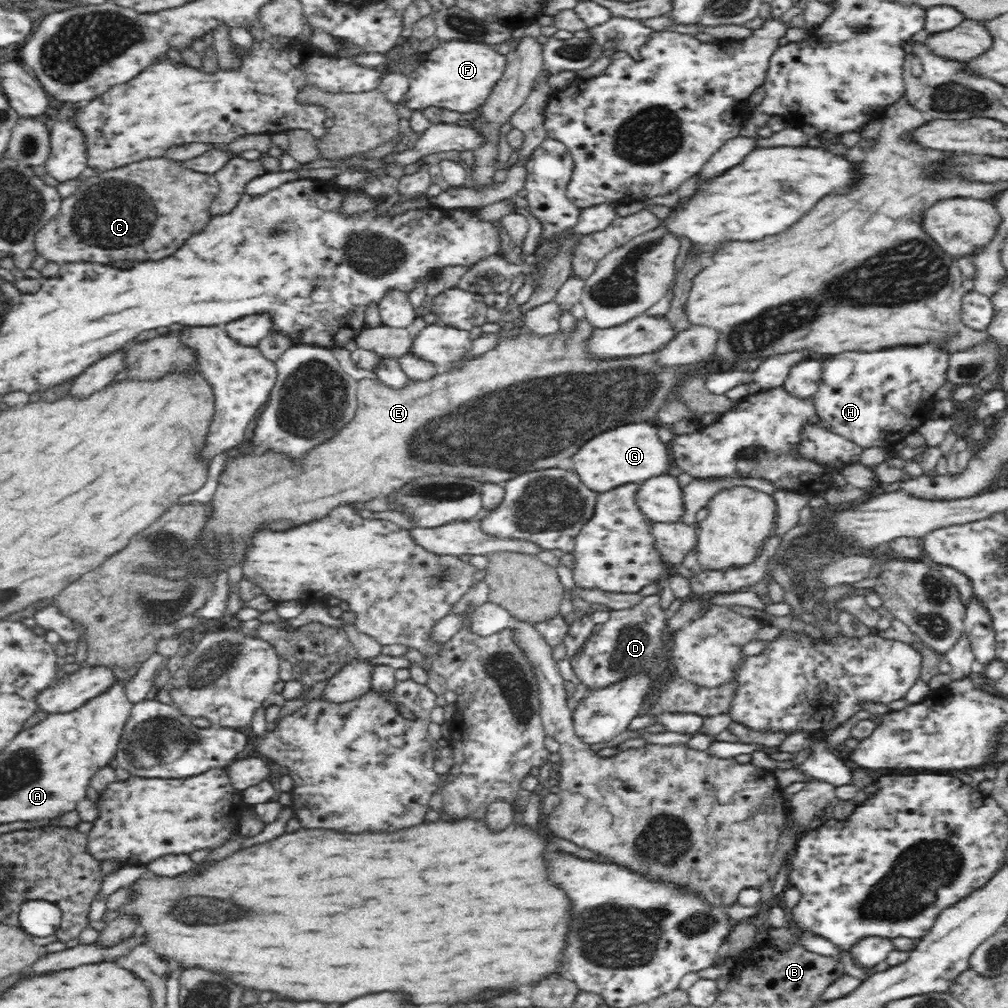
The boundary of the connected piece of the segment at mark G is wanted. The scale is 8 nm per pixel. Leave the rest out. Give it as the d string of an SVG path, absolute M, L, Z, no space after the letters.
M628 424L616 428L616 432L604 432L604 436L596 436L596 440L586 444L580 450L580 456L574 456L574 470L578 471L584 485L598 494L626 484L641 486L650 478L668 474L672 468L668 448L658 436L658 425Z

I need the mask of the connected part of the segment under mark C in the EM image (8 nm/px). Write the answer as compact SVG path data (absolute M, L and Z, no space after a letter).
M164 156L148 158L120 168L104 170L87 178L74 194L65 198L59 214L36 236L36 251L48 261L62 264L112 264L114 260L139 263L157 261L172 255L193 235L206 228L212 218L210 206L220 192L215 174L184 170L180 163Z

